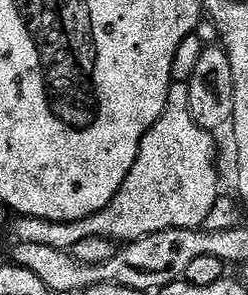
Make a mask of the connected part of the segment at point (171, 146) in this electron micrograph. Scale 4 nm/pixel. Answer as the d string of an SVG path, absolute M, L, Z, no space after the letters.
M173 83L168 92L168 101L154 126L146 130L146 134L140 143L138 158L126 174L126 182L114 194L114 198L98 214L88 216L85 220L66 222L54 222L53 220L39 220L33 216L17 219L17 241L26 243L38 243L43 246L53 247L54 250L67 252L78 245L78 242L86 238L107 237L113 242L131 242L141 239L143 236L152 235L167 228L194 228L203 229L213 210L214 204L222 195L220 189L220 172L216 169L216 139L213 133L207 132L198 122L194 122L194 114L190 110L190 90L187 83Z

